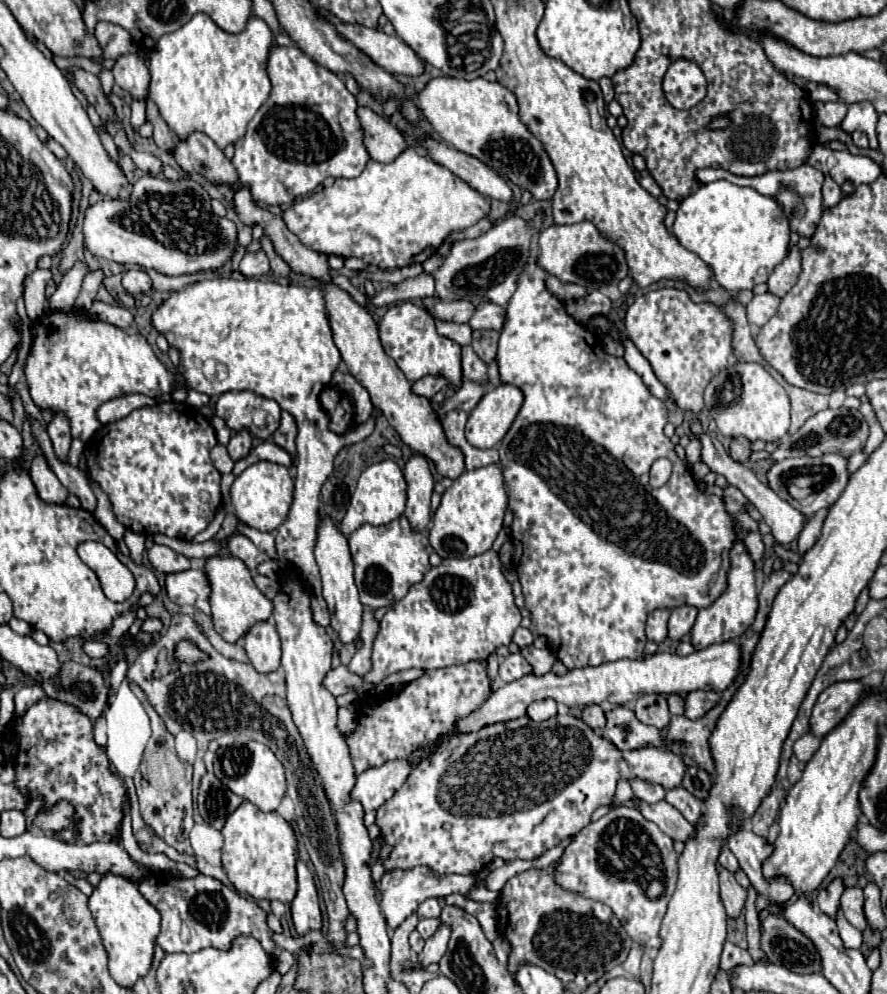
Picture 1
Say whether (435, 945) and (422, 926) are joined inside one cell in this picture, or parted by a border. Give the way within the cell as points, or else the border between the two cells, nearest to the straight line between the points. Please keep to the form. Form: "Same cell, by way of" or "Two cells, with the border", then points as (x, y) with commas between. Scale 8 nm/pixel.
Two cells, with the border (424, 940), (427, 940), (433, 933), (436, 933), (442, 922)

